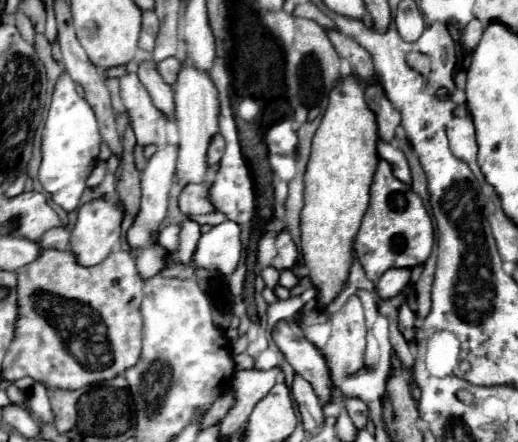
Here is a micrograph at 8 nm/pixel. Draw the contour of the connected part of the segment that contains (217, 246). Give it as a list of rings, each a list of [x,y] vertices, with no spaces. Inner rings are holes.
[[[226,220],[214,226],[210,232],[202,234],[200,244],[196,248],[194,264],[200,268],[212,268],[222,274],[232,274],[242,256],[242,240],[240,240],[240,224]]]

